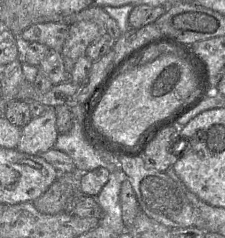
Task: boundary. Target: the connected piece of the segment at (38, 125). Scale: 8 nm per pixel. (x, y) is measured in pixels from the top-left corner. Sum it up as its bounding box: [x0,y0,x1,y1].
[16,107,58,155]

